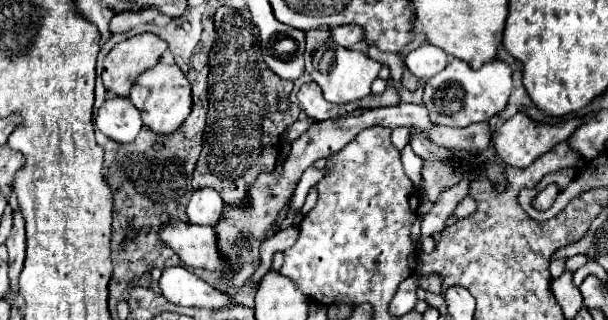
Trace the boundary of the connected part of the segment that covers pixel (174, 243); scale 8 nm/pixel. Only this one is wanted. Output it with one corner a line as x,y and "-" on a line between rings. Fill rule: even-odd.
168,221
162,225
162,231
158,231
158,237
164,245
174,249
188,267
202,267
208,271
228,269
216,249
216,235
210,225
202,227
184,221

